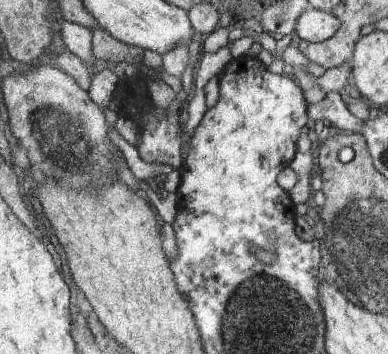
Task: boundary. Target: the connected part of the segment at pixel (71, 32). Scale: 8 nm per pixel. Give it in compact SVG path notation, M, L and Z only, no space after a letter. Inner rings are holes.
M63 18L61 22L59 30L64 46L76 54L80 60L94 64L97 58L92 52L92 30Z

